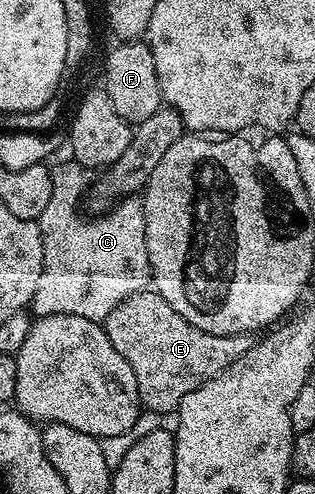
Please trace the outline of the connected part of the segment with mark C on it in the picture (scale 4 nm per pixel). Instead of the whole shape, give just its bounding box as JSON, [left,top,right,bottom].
[31,163,151,323]

